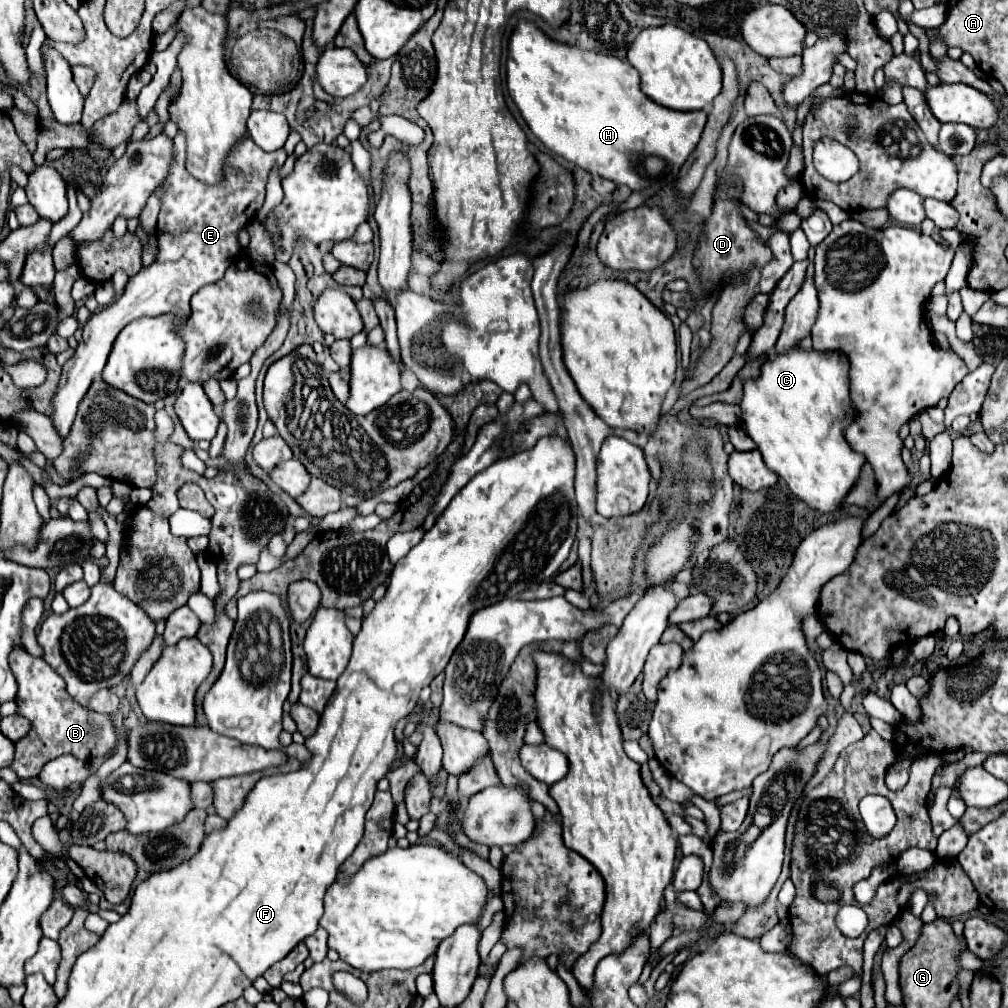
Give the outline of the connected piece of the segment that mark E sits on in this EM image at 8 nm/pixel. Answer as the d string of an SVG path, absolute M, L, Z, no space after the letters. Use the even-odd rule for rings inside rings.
M178 134L174 138L174 162L164 184L158 186L162 188L160 216L156 228L160 260L156 260L148 268L142 268L136 276L128 280L124 296L120 296L124 300L124 306L118 306L114 302L112 306L106 306L104 310L90 316L84 326L82 342L76 348L78 362L94 364L98 366L98 370L102 370L118 332L132 320L144 316L160 316L168 312L188 316L192 294L196 294L206 284L218 282L224 276L226 268L234 262L234 258L238 258L240 246L236 236L242 230L240 226L248 220L246 208L250 206L250 202L254 202L254 198L266 194L270 170L280 168L286 160L284 150L264 152L250 138L244 138L226 162L226 178L216 186L208 186L186 172L184 152L184 136Z

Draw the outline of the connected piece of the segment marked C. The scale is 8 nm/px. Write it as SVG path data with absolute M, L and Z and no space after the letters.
M792 350L792 352L788 352L788 354L772 356L772 358L768 358L768 360L762 364L762 374L760 374L760 378L756 378L756 380L746 380L746 382L744 382L744 396L742 396L742 402L740 402L742 420L744 420L744 430L746 430L748 436L756 442L758 450L762 452L762 458L764 458L766 466L768 466L772 472L776 472L782 480L786 480L786 484L788 484L788 488L792 490L794 496L798 496L808 508L818 510L818 512L822 512L822 514L834 514L834 512L842 506L844 494L848 494L848 490L856 484L856 478L860 476L860 470L862 470L862 466L864 466L864 462L866 462L866 458L864 458L862 454L854 452L854 450L848 446L846 438L844 438L844 430L846 430L846 428L856 420L856 416L858 416L858 412L856 412L856 408L852 406L852 400L850 400L848 368L850 368L850 364L848 364L848 356L846 356L844 352L816 352L816 350L804 352L804 350Z

